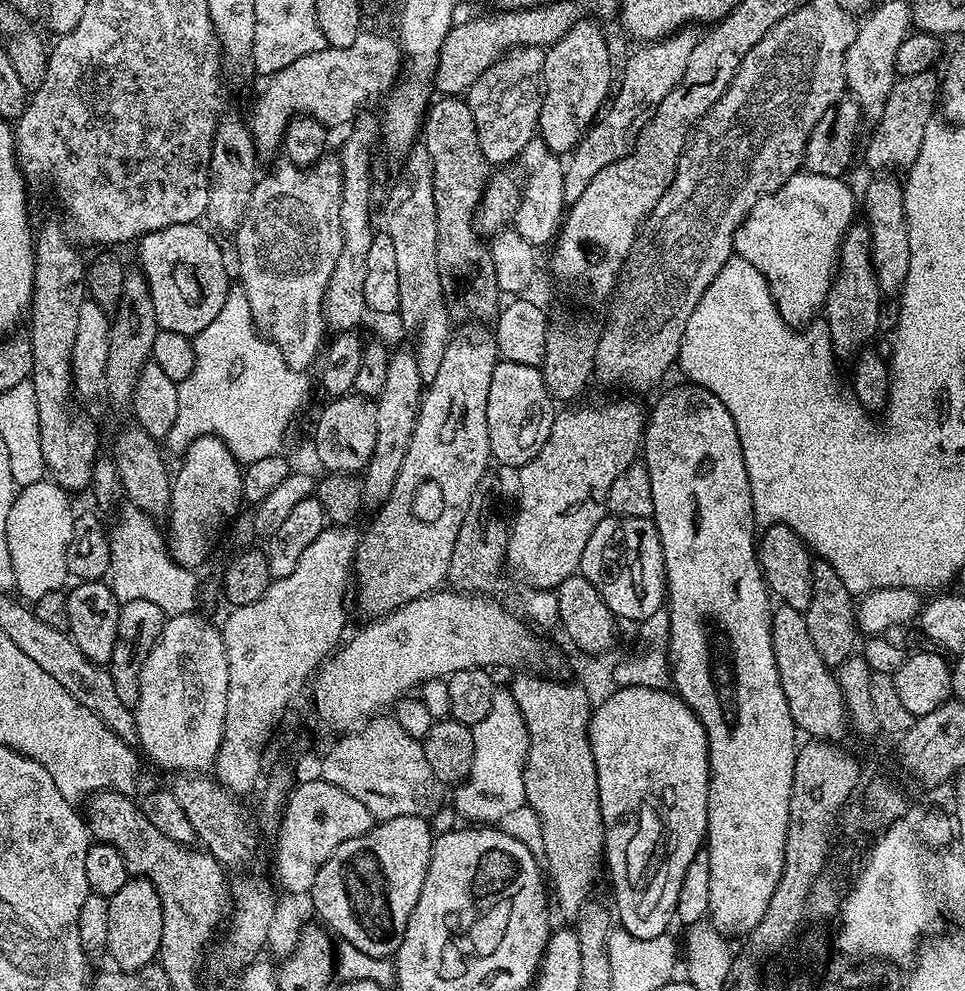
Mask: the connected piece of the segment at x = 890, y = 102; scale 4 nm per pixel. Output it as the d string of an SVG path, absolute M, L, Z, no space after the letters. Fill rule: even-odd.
M935 71L919 72L909 76L901 76L890 90L890 98L886 98L886 106L882 114L874 121L876 128L868 140L868 149L864 152L864 160L876 170L888 170L891 164L897 164L901 170L912 167L922 150L922 138L926 134L926 126L938 112L938 97L942 83Z

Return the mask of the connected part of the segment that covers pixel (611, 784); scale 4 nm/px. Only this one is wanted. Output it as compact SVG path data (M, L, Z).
M617 687L604 701L595 705L592 721L588 724L588 737L594 754L594 766L598 774L598 798L604 823L604 858L607 875L612 875L612 892L616 895L615 915L618 924L625 933L634 938L657 938L669 931L674 924L676 907L678 906L678 890L682 890L682 878L686 878L686 869L706 844L708 834L708 735L702 722L696 717L692 705L687 704L675 691Z

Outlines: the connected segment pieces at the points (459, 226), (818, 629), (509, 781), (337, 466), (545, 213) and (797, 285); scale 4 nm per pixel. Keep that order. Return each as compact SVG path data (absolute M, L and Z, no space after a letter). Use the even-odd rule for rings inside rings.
M436 98L428 105L428 113L422 125L422 142L426 150L430 150L430 162L434 162L434 210L438 218L438 266L440 281L444 287L448 315L460 326L469 322L495 321L502 307L502 293L498 286L498 278L494 274L494 258L492 249L484 244L478 231L478 209L480 199L488 185L490 165L486 154L482 154L482 146L478 142L478 130L474 126L474 114L470 110L467 99Z
M819 558L812 562L812 597L810 606L803 609L806 618L806 630L810 630L810 639L814 642L818 654L822 654L822 662L830 666L839 666L846 662L858 648L858 625L856 623L857 601L850 590L838 578L834 566L828 560Z
M498 690L494 694L494 702L490 702L490 714L482 718L482 722L471 725L474 740L473 765L469 774L458 784L456 792L456 812L465 816L465 821L476 826L496 826L508 814L526 804L524 798L524 767L528 757L528 731L522 718L522 710L518 710L518 702L514 702L511 691Z
M349 394L337 396L327 401L329 404L320 412L316 420L316 433L312 440L316 443L316 456L320 464L328 472L351 472L353 474L363 473L370 462L370 454L374 454L374 442L378 439L378 410L376 401L370 396Z
M534 138L520 151L518 164L524 167L522 176L522 199L516 207L514 227L526 242L537 246L548 245L555 239L566 211L564 202L564 165L565 161L546 146L541 138Z
M806 171L795 172L793 176L776 192L771 192L768 196L761 196L759 202L752 207L750 214L738 226L738 230L734 233L734 242L732 243L735 255L742 257L746 262L750 262L750 266L754 266L754 270L758 270L766 278L766 282L770 286L770 294L776 303L778 314L787 324L793 326L808 326L813 323L812 320L821 315L822 309L828 302L828 291L832 285L832 278L836 274L836 262L840 258L840 244L844 241L844 236L848 233L849 226L854 222L852 216L858 212L858 196L848 189L847 179L838 176L827 176L826 174L810 174Z

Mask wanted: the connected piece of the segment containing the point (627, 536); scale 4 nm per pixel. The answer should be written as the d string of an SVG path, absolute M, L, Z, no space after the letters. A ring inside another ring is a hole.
M605 516L598 526L594 526L594 534L590 534L586 550L582 550L579 575L585 576L594 590L602 594L606 606L610 606L621 621L643 622L650 618L666 600L664 555L654 521L651 518Z

